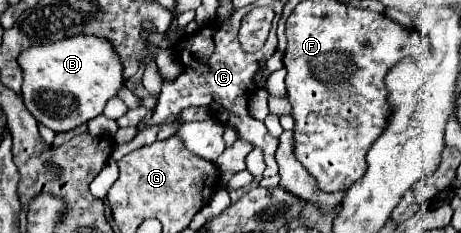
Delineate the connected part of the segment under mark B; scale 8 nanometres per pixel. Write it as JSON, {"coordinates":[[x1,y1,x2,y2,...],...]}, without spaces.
{"coordinates":[[68,37,48,45,34,45,20,53,22,101,38,123,54,133,72,131,104,111,108,99,116,97,122,81,122,63,112,43,100,37]]}

